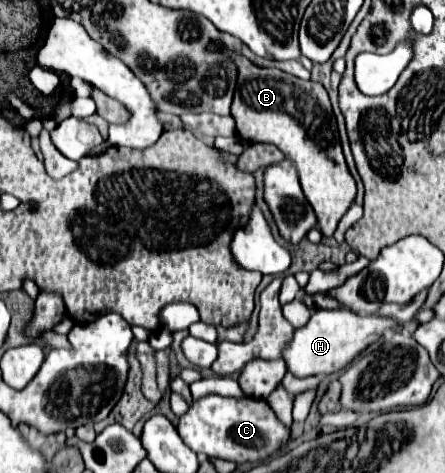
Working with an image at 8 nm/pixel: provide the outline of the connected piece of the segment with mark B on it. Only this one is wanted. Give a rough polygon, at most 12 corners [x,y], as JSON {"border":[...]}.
{"border":[[237,65],[237,133],[295,163],[331,237],[357,187],[321,83]]}

